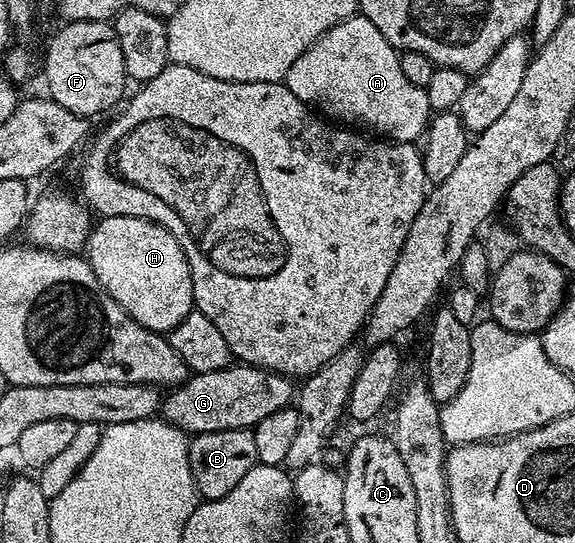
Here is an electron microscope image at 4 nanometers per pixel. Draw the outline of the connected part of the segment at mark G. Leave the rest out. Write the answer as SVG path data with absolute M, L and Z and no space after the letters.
M233 363L227 369L186 376L180 385L164 394L159 413L170 425L182 429L186 435L223 431L229 429L229 421L246 421L252 427L258 424L253 409L261 401L259 397L245 397L249 391L255 395L259 391L261 395L261 375L257 375L257 366Z

